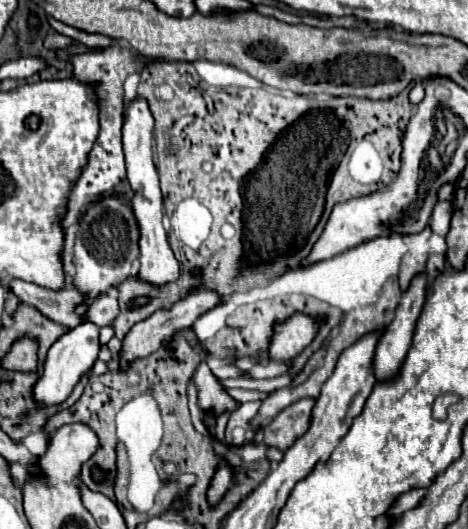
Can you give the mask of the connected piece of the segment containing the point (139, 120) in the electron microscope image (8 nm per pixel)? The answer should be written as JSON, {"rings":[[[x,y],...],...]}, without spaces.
{"rings":[[[134,98],[126,102],[124,106],[124,118],[122,118],[122,146],[124,146],[124,158],[126,158],[126,170],[128,170],[128,182],[132,190],[136,192],[132,198],[134,214],[140,226],[140,274],[138,278],[142,282],[148,282],[152,286],[164,286],[170,282],[176,282],[180,276],[180,264],[168,244],[168,234],[162,224],[162,192],[158,184],[158,172],[154,166],[154,118],[148,108],[148,102],[144,98]]]}

